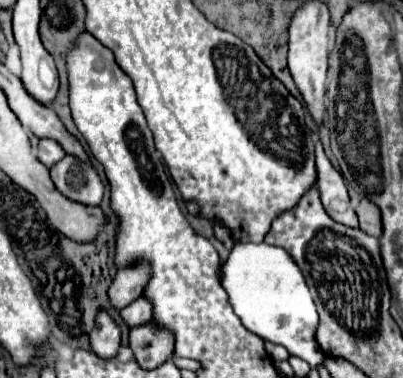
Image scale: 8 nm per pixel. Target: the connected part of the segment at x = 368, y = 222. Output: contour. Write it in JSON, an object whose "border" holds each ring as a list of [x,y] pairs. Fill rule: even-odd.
{"border":[[[362,199],[356,207],[356,213],[360,217],[360,229],[372,237],[382,235],[382,213],[378,205],[374,205],[370,199]]]}

